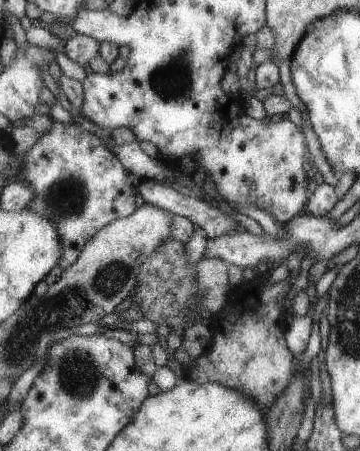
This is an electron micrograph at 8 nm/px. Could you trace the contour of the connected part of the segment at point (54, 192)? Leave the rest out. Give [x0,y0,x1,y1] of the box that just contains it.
[21,120,146,269]

